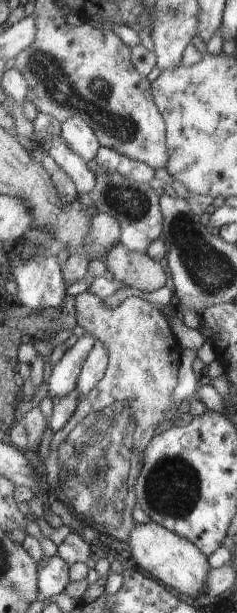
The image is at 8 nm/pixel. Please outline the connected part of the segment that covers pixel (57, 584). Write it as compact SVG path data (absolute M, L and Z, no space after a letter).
M58 555L40 561L40 592L41 597L57 596L71 584L71 566Z

